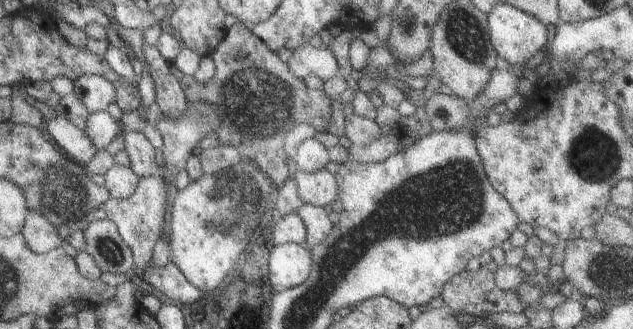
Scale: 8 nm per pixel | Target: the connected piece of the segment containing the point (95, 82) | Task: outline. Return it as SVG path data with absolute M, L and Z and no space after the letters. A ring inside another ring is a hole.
M80 75L72 81L72 94L82 102L88 112L104 111L108 104L116 101L116 92L114 87L101 76L98 75Z

